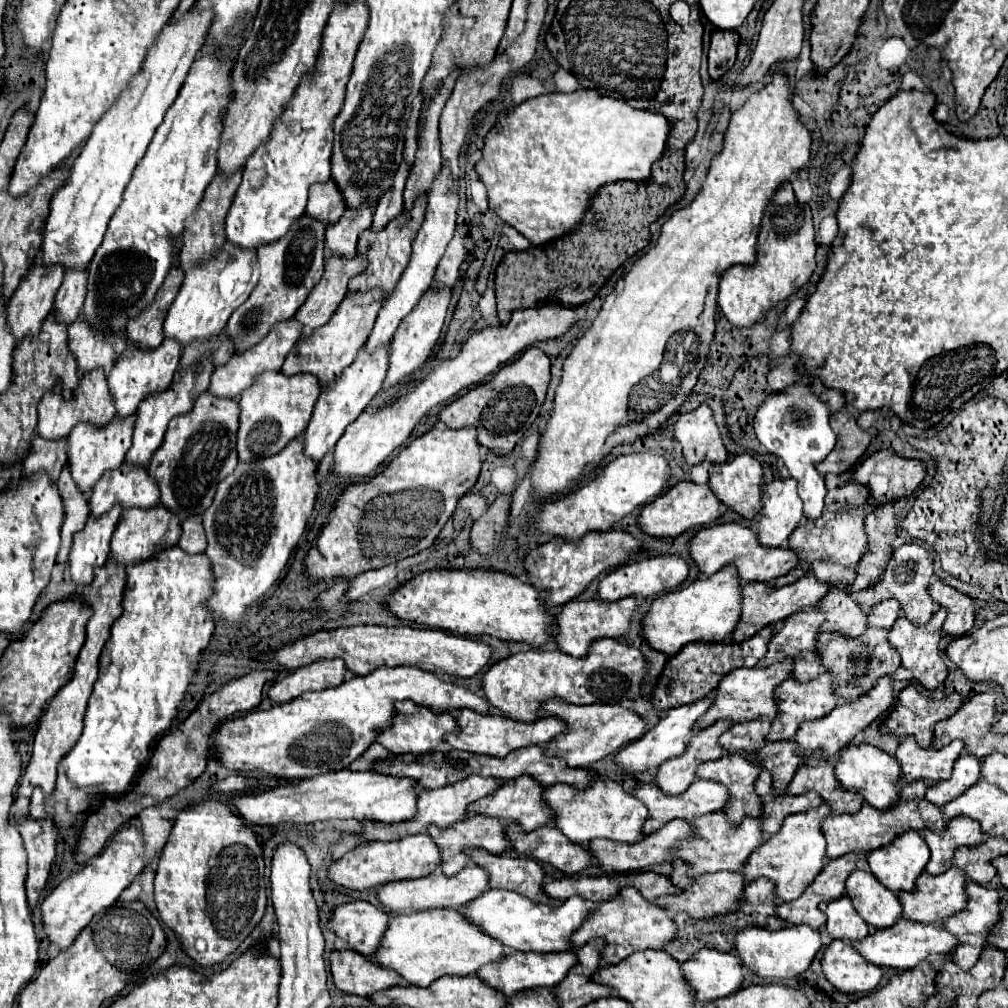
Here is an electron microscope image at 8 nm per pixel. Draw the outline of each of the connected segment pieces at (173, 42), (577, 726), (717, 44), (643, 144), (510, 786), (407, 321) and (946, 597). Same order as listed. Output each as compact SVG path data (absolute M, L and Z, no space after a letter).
M187 11L179 21L169 21L155 39L141 73L133 77L129 89L93 127L91 137L69 169L69 179L55 191L51 199L51 211L43 227L43 267L63 265L67 271L87 267L103 241L113 213L123 201L123 193L133 177L135 165L145 155L157 125L177 99L195 55L203 45L209 23L211 13L207 11L197 15Z
M549 699L543 703L543 711L567 721L569 729L561 737L555 737L551 743L547 743L545 749L549 755L565 759L571 767L589 767L595 761L605 759L607 755L619 753L619 749L623 749L625 745L629 745L645 733L645 719L621 705L571 705L567 701Z
M715 29L711 35L708 52L708 73L713 81L723 77L737 59L739 35L735 31Z
M593 89L547 93L517 105L513 109L513 117L509 115L497 123L497 129L487 133L483 161L479 161L475 169L487 187L489 209L525 235L533 245L543 245L555 237L571 233L575 225L579 225L599 187L619 179L649 179L651 163L663 155L669 131L669 121L661 113L635 109L623 99L603 97Z
M519 777L515 781L507 781L503 789L497 789L489 797L481 797L473 805L469 805L469 813L483 813L489 817L499 817L507 821L517 821L523 831L533 831L539 825L553 823L553 809L543 801L543 785L539 785L533 777Z
M429 289L419 299L419 303L413 309L413 313L401 321L401 325L395 331L395 337L391 339L389 369L387 369L387 375L385 375L385 381L383 381L383 391L399 385L407 375L411 375L413 371L423 367L423 363L429 359L429 355L431 355L439 335L441 335L441 327L443 327L443 321L445 321L447 305L449 305L449 293L447 291L437 293L437 291Z
M937 579L929 585L929 595L935 603L947 607L947 619L943 631L949 635L967 635L975 621L975 599L949 583Z

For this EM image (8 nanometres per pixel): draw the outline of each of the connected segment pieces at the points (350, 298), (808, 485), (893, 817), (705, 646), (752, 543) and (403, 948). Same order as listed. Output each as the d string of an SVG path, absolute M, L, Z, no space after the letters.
M379 291L347 293L347 297L339 305L339 309L333 313L331 321L327 325L323 325L323 329L315 329L315 333L309 339L299 341L291 349L291 353L287 355L287 359L281 367L281 373L287 377L299 375L299 373L311 373L319 379L321 387L331 385L343 373L343 369L353 363L359 349L365 345L379 309L381 309Z
M795 381L785 391L771 391L767 395L767 399L761 403L761 407L759 407L757 415L755 415L755 435L757 435L757 439L761 441L761 445L767 451L771 451L779 459L783 459L783 463L787 465L791 477L797 479L797 483L799 483L799 497L805 503L805 507L803 507L805 517L817 519L821 515L821 511L823 511L823 499L825 499L825 493L827 493L823 475L817 471L817 463L821 463L831 453L831 449L835 447L835 441L837 441L835 431L829 425L829 405L815 393L811 383Z
M911 781L901 787L901 799L895 807L891 807L887 813L879 809L871 809L871 805L863 805L857 813L853 815L831 815L823 823L823 835L827 839L827 857L841 857L851 851L873 851L879 849L895 839L895 835L907 833L907 831L935 831L935 833L945 833L947 831L947 821L941 815L941 809L925 801L925 791L927 783L925 781Z
M769 625L761 629L757 635L751 639L745 639L741 643L711 643L711 641L699 641L699 643L689 643L685 645L677 655L673 655L665 669L663 675L657 683L657 689L653 693L653 705L657 711L667 711L685 703L693 703L703 697L711 697L715 689L719 687L719 681L737 667L755 667L763 661L767 653L767 645L771 637L775 635L775 627Z
M725 523L725 525L713 525L713 527L705 527L701 529L693 539L691 539L691 547L689 547L691 557L697 561L697 567L701 569L703 575L713 575L719 569L727 567L727 565L735 565L739 569L739 577L743 583L749 581L773 581L781 575L787 575L791 569L795 569L799 565L799 555L791 549L785 547L775 547L775 549L763 549L763 545L759 545L759 537L757 533L739 523Z
M431 909L431 911L419 911L411 915L397 915L391 917L389 929L373 957L373 961L383 967L395 969L399 975L403 975L409 983L419 985L419 987L429 987L435 979L451 975L451 977L469 977L477 975L477 971L487 965L487 963L497 963L505 957L505 947L501 941L495 941L493 937L483 935L481 929L475 929L465 917L461 909Z

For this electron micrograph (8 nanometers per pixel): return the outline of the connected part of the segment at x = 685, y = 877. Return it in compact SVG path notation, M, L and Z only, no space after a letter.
M673 861L673 873L671 881L675 881L677 887L683 889L681 895L663 895L657 899L657 905L665 907L667 911L683 911L693 919L701 917L713 917L719 913L729 913L731 909L739 909L739 901L743 901L743 889L745 889L745 879L741 873L711 873L711 875L701 875L701 877L691 877L689 865L683 861Z

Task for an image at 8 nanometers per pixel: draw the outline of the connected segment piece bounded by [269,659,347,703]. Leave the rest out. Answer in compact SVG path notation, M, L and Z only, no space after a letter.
M341 659L315 661L307 667L297 667L293 673L275 681L269 689L269 697L275 703L285 703L307 691L337 687L345 681L345 673L347 673L347 665Z

